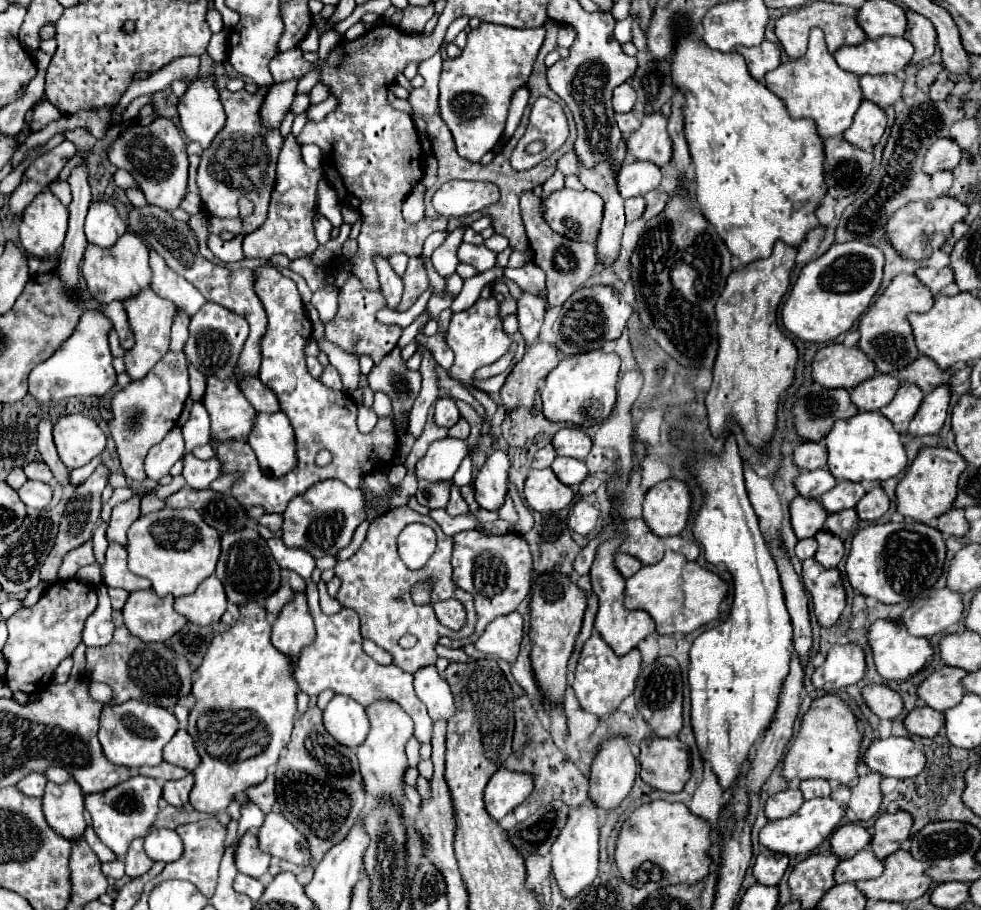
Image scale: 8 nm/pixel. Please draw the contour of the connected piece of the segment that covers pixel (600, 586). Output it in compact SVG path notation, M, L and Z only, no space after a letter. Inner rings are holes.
M622 538L608 540L600 546L598 556L596 556L592 570L590 570L590 578L592 578L594 592L600 598L600 610L598 610L596 620L594 620L594 630L604 638L604 642L614 650L616 656L624 656L630 650L634 650L640 640L650 636L656 630L656 624L654 624L652 616L646 612L640 612L640 610L638 612L634 612L634 610L626 612L624 610L624 582L626 580L618 574L618 570L614 570L614 552L618 548L618 542L622 542Z

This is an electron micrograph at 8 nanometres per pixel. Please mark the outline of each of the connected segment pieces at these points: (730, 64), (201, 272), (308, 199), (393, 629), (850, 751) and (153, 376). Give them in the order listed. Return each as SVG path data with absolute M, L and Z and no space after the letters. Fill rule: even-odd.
M686 32L686 36L680 36L674 44L674 54L672 54L672 86L676 90L680 90L684 94L684 106L682 106L682 114L684 114L684 134L686 134L686 142L692 154L692 162L694 162L694 174L696 174L696 198L698 198L698 206L702 210L702 214L706 214L706 220L718 230L720 238L726 242L728 250L740 258L742 264L754 262L758 258L768 258L772 254L772 246L776 240L784 240L786 244L798 246L810 228L818 226L818 218L814 214L814 210L818 208L820 200L826 194L826 184L824 184L824 174L822 174L822 140L818 138L818 132L814 130L814 122L810 122L810 118L790 118L786 104L782 102L782 98L778 98L776 94L772 94L762 82L750 78L750 72L746 70L746 62L738 52L716 52L710 50L702 40L698 40L694 34Z
M146 204L142 208L132 208L128 212L128 228L140 236L152 250L156 250L164 262L180 276L184 276L190 284L194 284L200 294L210 300L210 302L216 302L240 316L244 316L250 324L250 336L244 344L244 350L240 354L240 360L238 360L238 368L236 372L246 376L246 374L258 374L258 368L260 368L260 350L258 350L258 342L266 330L266 312L262 310L262 304L258 302L258 296L254 294L254 274L252 270L248 268L240 268L238 272L234 270L226 270L224 266L218 266L210 260L206 260L200 252L198 252L198 240L196 240L196 234L192 232L190 224L188 222L180 222L176 220L168 210L162 210L154 204Z
M288 134L278 160L276 186L272 192L268 218L258 230L246 234L244 238L244 254L248 258L272 258L274 254L286 254L290 260L296 260L300 256L312 254L318 248L312 218L316 214L316 186L322 178L322 170L312 170L304 164L300 144L292 134Z
M407 505L388 510L385 514L370 523L366 540L362 544L362 548L348 560L338 562L334 566L336 576L342 580L342 586L336 594L336 600L358 612L360 616L360 624L362 624L362 636L374 640L378 646L382 646L386 652L392 654L392 660L398 668L402 668L404 672L414 674L416 670L420 670L422 666L434 664L436 662L436 652L434 646L438 642L440 636L450 636L450 638L466 638L474 632L474 622L476 622L476 614L474 614L474 604L468 592L460 590L454 580L452 580L452 566L450 566L450 556L452 556L452 538L446 536L440 526L430 518L430 516L422 516L416 514L414 510ZM410 522L422 522L422 524L430 524L438 536L438 546L436 552L432 554L432 558L428 560L428 564L422 570L410 570L406 568L406 564L400 560L398 550L396 550L396 538L402 532L402 528L406 528ZM416 582L430 582L434 584L434 592L428 604L414 604L410 590ZM446 598L456 598L462 602L464 610L466 610L466 624L460 630L450 630L446 626L442 626L434 614L434 604L438 600L446 600ZM402 634L414 634L418 636L418 644L412 650L402 650L398 646L398 638Z
M824 694L816 698L808 712L802 716L802 724L798 736L794 738L792 746L788 748L784 762L782 762L782 776L786 782L792 780L810 780L810 778L824 778L824 780L838 780L840 784L852 784L858 766L858 750L860 750L858 720L850 712L850 708L836 696Z
M168 352L162 362L154 366L142 380L132 380L126 388L118 390L110 400L112 420L108 422L110 436L116 442L122 470L128 478L144 482L144 458L150 446L158 444L174 426L190 394L188 386L188 360L184 352Z

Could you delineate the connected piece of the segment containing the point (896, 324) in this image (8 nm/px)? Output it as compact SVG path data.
M898 274L888 288L878 296L872 304L870 310L860 316L858 322L858 332L860 332L860 342L858 348L876 364L876 368L884 374L894 374L902 366L908 366L916 356L918 350L914 346L914 336L910 330L910 324L906 320L906 314L910 312L928 312L934 304L934 296L922 286L922 282L914 274Z

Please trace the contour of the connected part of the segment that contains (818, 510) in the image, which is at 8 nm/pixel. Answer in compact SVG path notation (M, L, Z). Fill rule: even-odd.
M796 496L790 502L790 522L798 540L810 538L818 530L822 530L826 518L828 518L828 512L818 500Z

